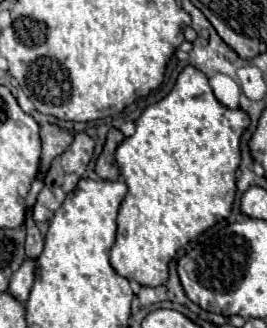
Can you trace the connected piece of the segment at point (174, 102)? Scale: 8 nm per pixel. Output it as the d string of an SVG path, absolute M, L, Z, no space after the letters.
M186 66L174 88L170 90L170 94L166 98L162 98L160 102L148 106L142 116L136 120L136 132L130 136L130 138L124 138L124 142L116 148L116 162L118 162L118 168L120 168L120 174L128 186L128 194L124 196L122 204L120 204L120 210L118 210L118 218L116 218L116 224L118 224L118 230L116 230L116 242L110 250L110 264L112 268L128 278L128 280L136 280L140 282L142 286L160 286L160 284L166 284L168 280L168 262L176 256L176 252L186 246L190 240L194 240L198 234L202 234L204 230L208 230L210 226L214 226L216 222L224 220L230 216L230 210L232 210L232 202L234 202L234 192L236 192L236 170L238 170L238 164L240 164L240 136L242 132L248 128L250 124L250 118L248 114L242 110L242 108L228 108L224 104L218 102L218 98L214 96L210 84L208 84L208 78L206 74L202 74L198 68L194 66Z

